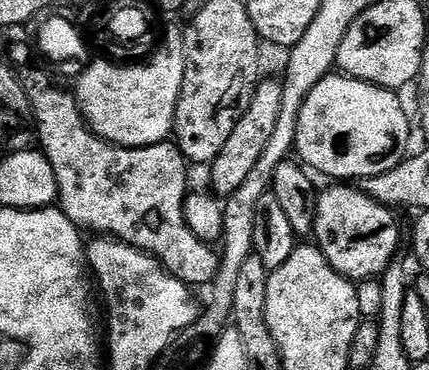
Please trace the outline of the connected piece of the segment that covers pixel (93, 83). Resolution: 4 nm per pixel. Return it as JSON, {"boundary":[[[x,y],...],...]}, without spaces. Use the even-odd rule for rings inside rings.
{"boundary":[[[170,24],[166,28],[165,25],[160,36],[160,43],[145,57],[147,60],[143,64],[111,62],[106,58],[98,58],[95,64],[90,64],[83,70],[78,85],[72,88],[72,95],[78,102],[83,120],[103,140],[109,140],[112,144],[120,144],[124,148],[139,148],[149,144],[163,143],[173,133],[174,107],[182,89],[186,69],[186,53],[182,50],[183,35],[181,27],[177,28],[176,25]]]}

